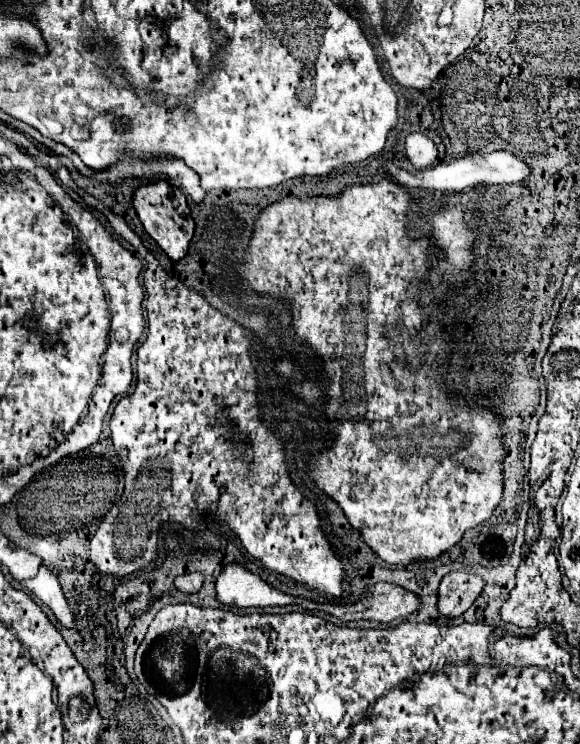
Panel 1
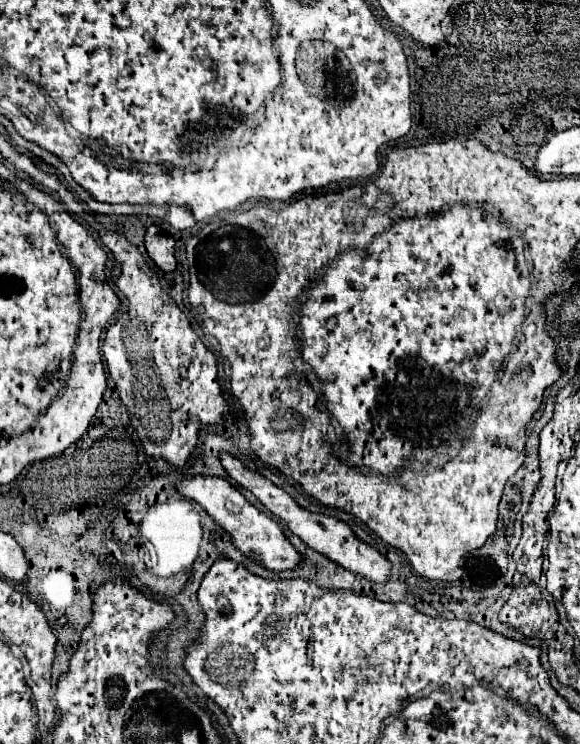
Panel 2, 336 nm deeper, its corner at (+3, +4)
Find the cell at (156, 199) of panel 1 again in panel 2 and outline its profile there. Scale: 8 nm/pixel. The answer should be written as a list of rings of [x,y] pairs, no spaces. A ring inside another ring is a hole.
[[[149,226],[145,232],[145,248],[151,260],[163,270],[173,272],[175,270],[175,238],[169,238],[161,232],[159,226]]]

